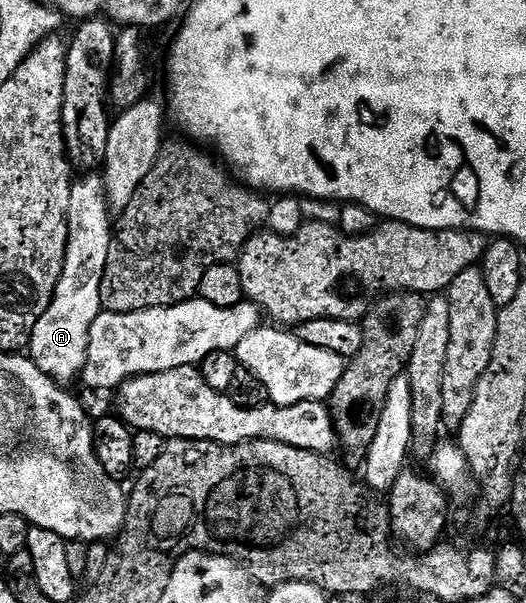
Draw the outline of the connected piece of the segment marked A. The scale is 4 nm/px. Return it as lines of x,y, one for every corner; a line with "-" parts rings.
83,174
71,185
69,198
69,238
65,250
65,266
61,270
61,278
57,282
57,290
49,302
49,310
41,314
37,326
33,326
33,334
29,345
29,358
57,384
71,386
83,375
83,367
87,361
89,346
89,330
100,312
104,311
101,302
101,282
109,262
109,246
113,235
113,209
107,203
107,183
99,174

